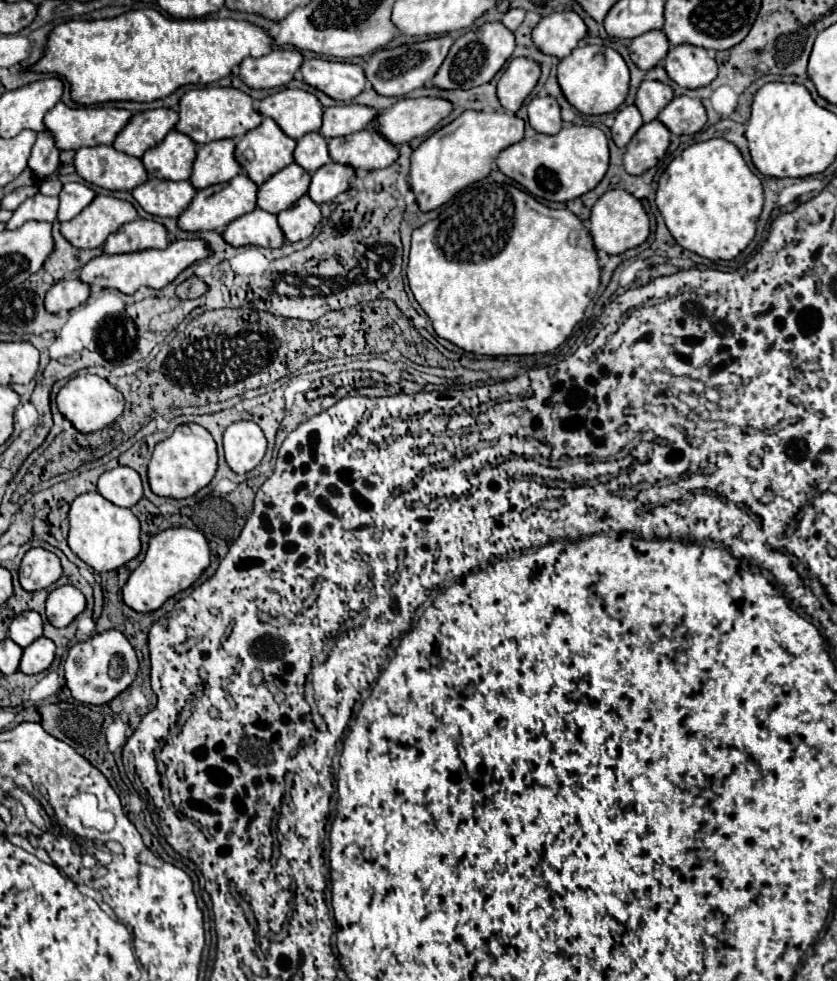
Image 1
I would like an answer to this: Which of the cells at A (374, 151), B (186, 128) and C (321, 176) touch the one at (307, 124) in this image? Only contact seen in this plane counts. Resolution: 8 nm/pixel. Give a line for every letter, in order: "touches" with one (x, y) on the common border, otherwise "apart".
A: apart
B: touches (257, 110)
C: apart

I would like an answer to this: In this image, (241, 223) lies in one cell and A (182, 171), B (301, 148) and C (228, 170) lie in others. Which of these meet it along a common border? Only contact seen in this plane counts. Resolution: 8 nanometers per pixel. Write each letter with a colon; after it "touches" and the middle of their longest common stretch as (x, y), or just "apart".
A: apart
B: apart
C: apart

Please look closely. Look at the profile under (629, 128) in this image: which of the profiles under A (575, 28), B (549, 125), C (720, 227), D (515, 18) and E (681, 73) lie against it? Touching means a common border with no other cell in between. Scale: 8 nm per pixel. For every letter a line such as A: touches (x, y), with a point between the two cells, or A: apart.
A: apart
B: apart
C: apart
D: apart
E: apart

